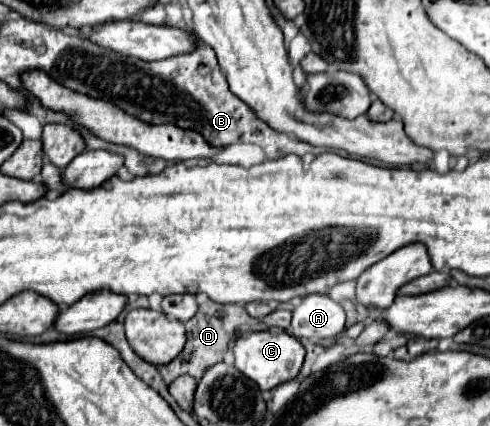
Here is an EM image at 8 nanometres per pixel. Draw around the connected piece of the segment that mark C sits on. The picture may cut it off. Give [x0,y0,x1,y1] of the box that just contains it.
[233,331,305,391]

